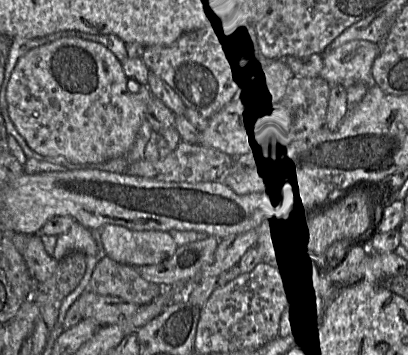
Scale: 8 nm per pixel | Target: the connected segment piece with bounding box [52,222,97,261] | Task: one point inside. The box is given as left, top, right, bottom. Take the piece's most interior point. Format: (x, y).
(78, 239)

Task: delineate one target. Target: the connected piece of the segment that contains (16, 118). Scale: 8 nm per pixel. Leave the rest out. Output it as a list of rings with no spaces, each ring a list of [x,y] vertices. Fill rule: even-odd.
[[[71,37],[60,38],[42,46],[35,47],[20,57],[12,70],[5,89],[8,116],[13,122],[17,132],[25,139],[29,147],[42,156],[61,158],[71,164],[99,164],[127,153],[136,139],[141,122],[145,118],[146,107],[151,99],[151,95],[147,84],[142,85],[126,76],[122,63],[104,45]]]

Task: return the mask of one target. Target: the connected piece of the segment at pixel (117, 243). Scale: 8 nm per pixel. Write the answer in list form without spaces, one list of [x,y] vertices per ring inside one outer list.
[[[113,224],[99,231],[107,256],[135,268],[158,264],[170,258],[178,247],[165,231],[137,231]]]

